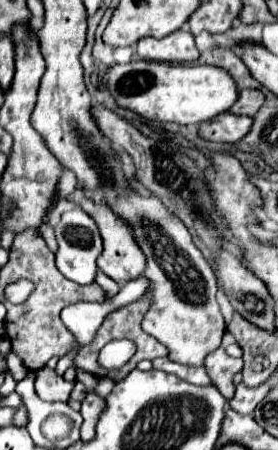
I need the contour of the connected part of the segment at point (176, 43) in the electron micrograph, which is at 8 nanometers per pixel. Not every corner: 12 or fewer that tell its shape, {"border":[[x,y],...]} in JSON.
{"border":[[187,29],[141,39],[139,59],[193,63],[199,59]]}

